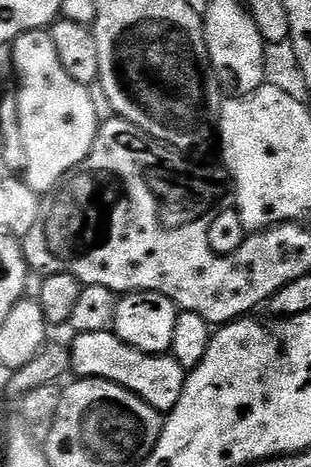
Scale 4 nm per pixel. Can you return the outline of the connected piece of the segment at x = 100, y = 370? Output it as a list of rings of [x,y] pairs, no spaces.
[[[113,330],[101,331],[100,333],[77,333],[73,338],[74,340],[69,340],[68,343],[70,349],[70,370],[77,378],[103,379],[109,383],[120,385],[124,389],[131,391],[136,397],[140,397],[140,401],[152,405],[152,409],[163,413],[170,412],[176,405],[176,401],[180,401],[180,397],[184,393],[188,372],[180,365],[180,361],[174,359],[173,355],[169,353],[165,355],[144,353],[140,349],[125,343],[119,335],[114,334]]]

